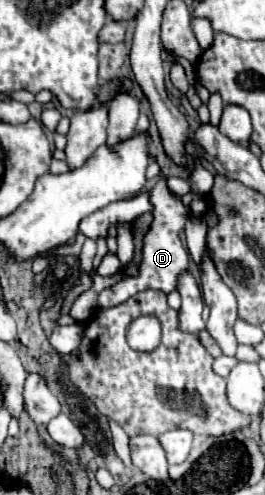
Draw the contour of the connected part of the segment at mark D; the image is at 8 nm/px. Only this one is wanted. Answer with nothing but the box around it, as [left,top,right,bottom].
[116,177,190,303]

